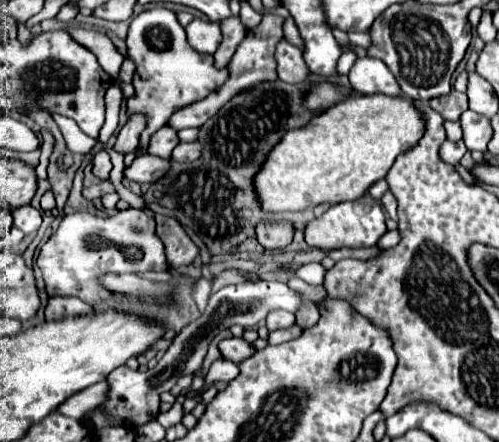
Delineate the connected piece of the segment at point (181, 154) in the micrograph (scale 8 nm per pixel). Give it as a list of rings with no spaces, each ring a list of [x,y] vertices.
[[[178,143],[172,151],[172,161],[192,161],[200,157],[200,143]]]

